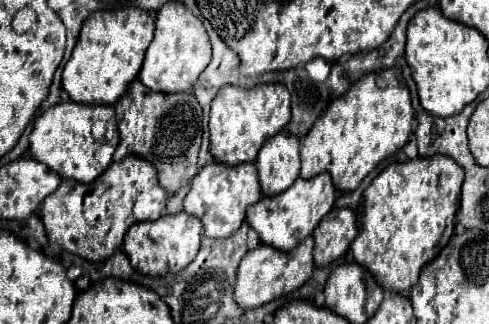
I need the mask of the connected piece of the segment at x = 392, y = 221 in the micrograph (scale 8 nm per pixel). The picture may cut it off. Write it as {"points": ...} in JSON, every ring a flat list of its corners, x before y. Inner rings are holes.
{"points":[[434,155,426,159,418,157,414,161,388,165,364,191,358,237,350,245,354,261,358,265,364,265,364,269,372,273,372,277,386,291,408,291,418,281,422,267,440,253,440,249,450,241,454,233,454,219,458,211,462,181,464,171,456,165,454,159,446,155]]}

